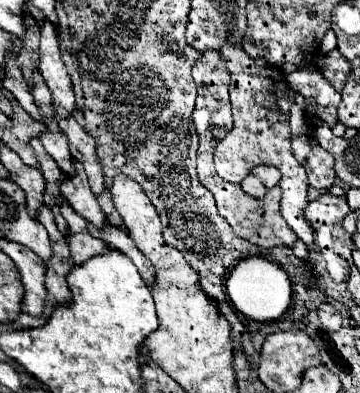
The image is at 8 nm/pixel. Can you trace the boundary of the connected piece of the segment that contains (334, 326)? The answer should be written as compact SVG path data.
M320 304L318 306L318 316L320 316L320 322L328 330L338 330L342 326L342 316L340 316L340 312L332 304Z

